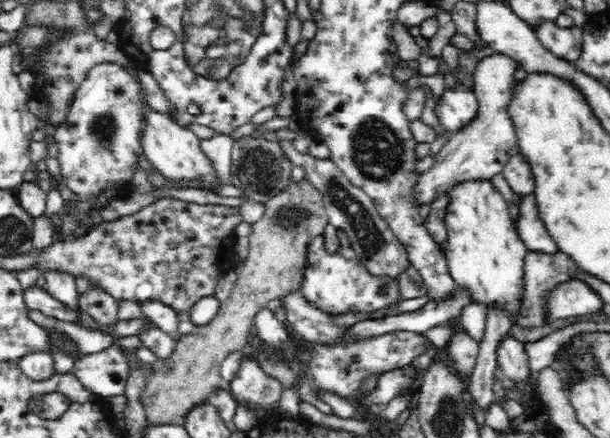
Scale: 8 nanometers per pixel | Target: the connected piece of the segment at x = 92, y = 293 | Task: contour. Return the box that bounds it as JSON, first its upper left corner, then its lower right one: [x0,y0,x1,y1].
[79,284,118,328]

